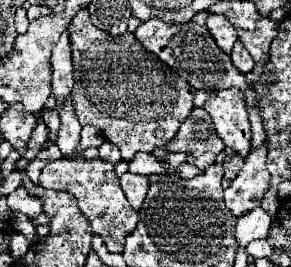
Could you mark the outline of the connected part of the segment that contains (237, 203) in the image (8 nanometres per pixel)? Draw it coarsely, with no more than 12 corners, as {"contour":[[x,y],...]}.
{"contour":[[265,145],[245,157],[225,189],[235,217],[261,205],[271,179]]}

